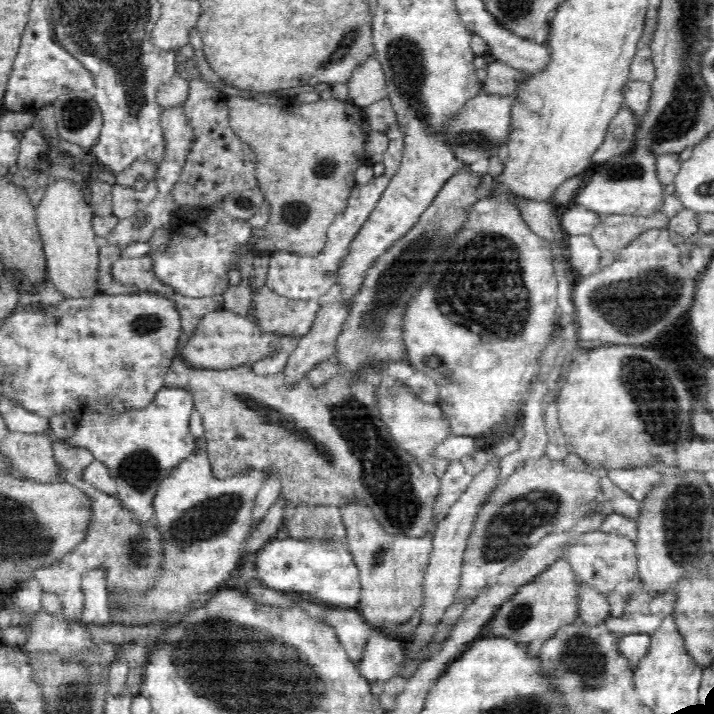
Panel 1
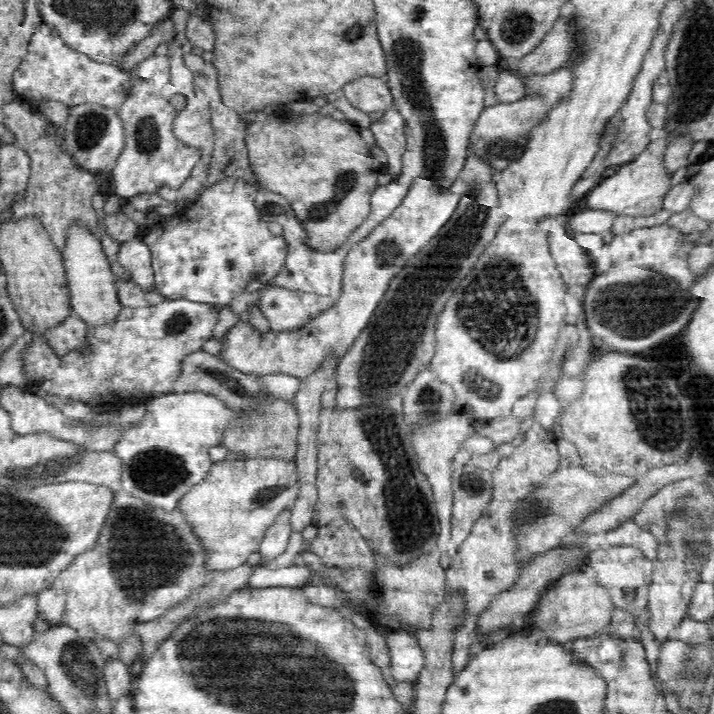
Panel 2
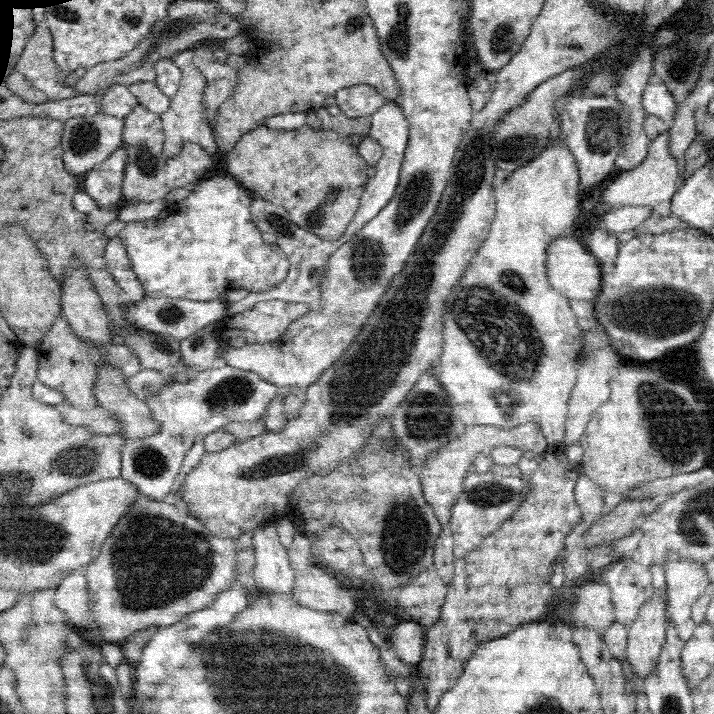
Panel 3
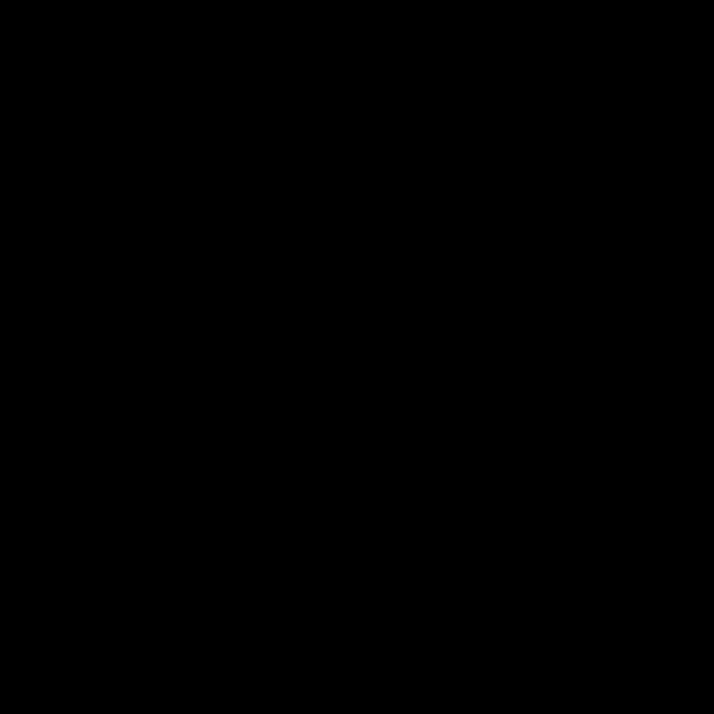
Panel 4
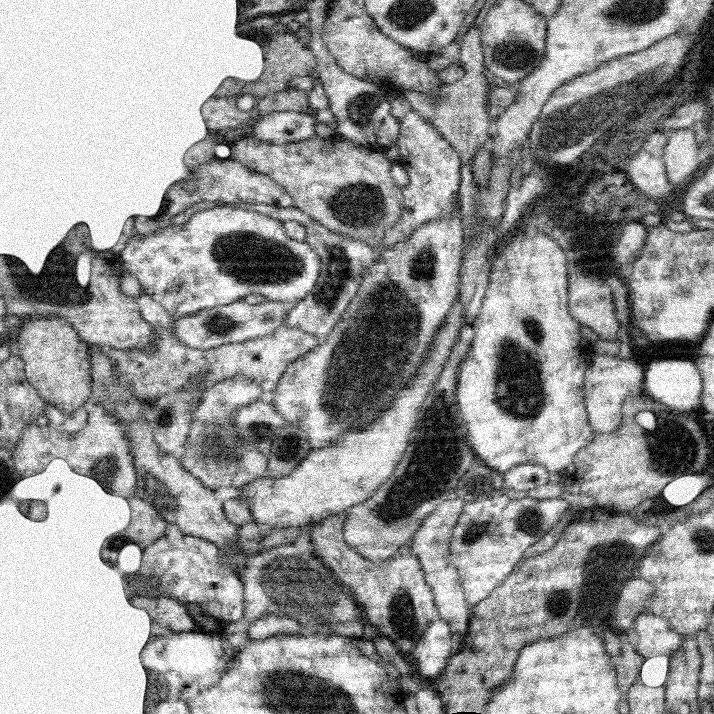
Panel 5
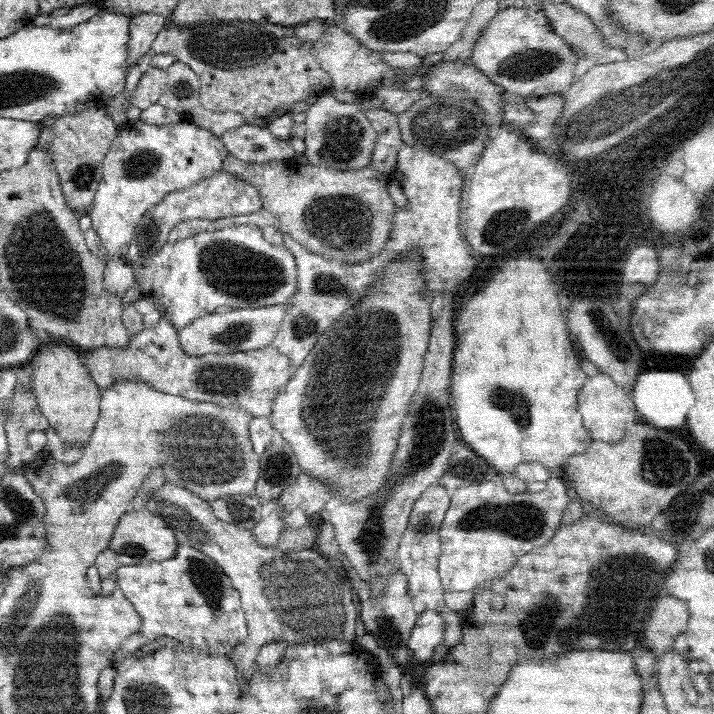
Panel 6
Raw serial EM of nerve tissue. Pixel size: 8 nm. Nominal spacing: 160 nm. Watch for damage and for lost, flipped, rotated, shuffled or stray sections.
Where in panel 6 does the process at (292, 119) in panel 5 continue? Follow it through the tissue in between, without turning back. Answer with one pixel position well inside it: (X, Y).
(253, 144)

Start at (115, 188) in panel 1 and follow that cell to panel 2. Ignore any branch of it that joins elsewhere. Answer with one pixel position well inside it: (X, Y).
(230, 161)

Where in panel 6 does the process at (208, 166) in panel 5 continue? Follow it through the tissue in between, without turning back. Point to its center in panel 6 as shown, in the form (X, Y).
(223, 195)

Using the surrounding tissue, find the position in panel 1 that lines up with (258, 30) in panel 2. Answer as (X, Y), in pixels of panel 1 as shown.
(257, 26)

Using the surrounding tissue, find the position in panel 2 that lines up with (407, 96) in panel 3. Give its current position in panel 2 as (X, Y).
(416, 95)

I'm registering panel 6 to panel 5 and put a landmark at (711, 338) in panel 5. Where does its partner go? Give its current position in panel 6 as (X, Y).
(701, 350)

